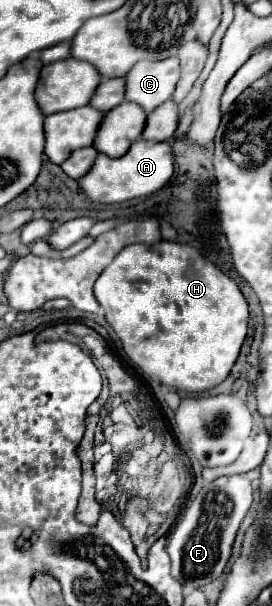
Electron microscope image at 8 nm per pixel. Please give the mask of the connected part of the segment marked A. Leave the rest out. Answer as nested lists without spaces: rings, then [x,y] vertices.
[[[137,139],[131,143],[129,151],[123,157],[111,159],[99,153],[89,173],[85,173],[77,183],[89,201],[101,203],[101,205],[113,205],[113,203],[121,203],[121,201],[129,201],[135,197],[145,197],[145,195],[155,193],[169,181],[171,175],[173,175],[171,147],[165,141],[153,143],[153,141]]]

